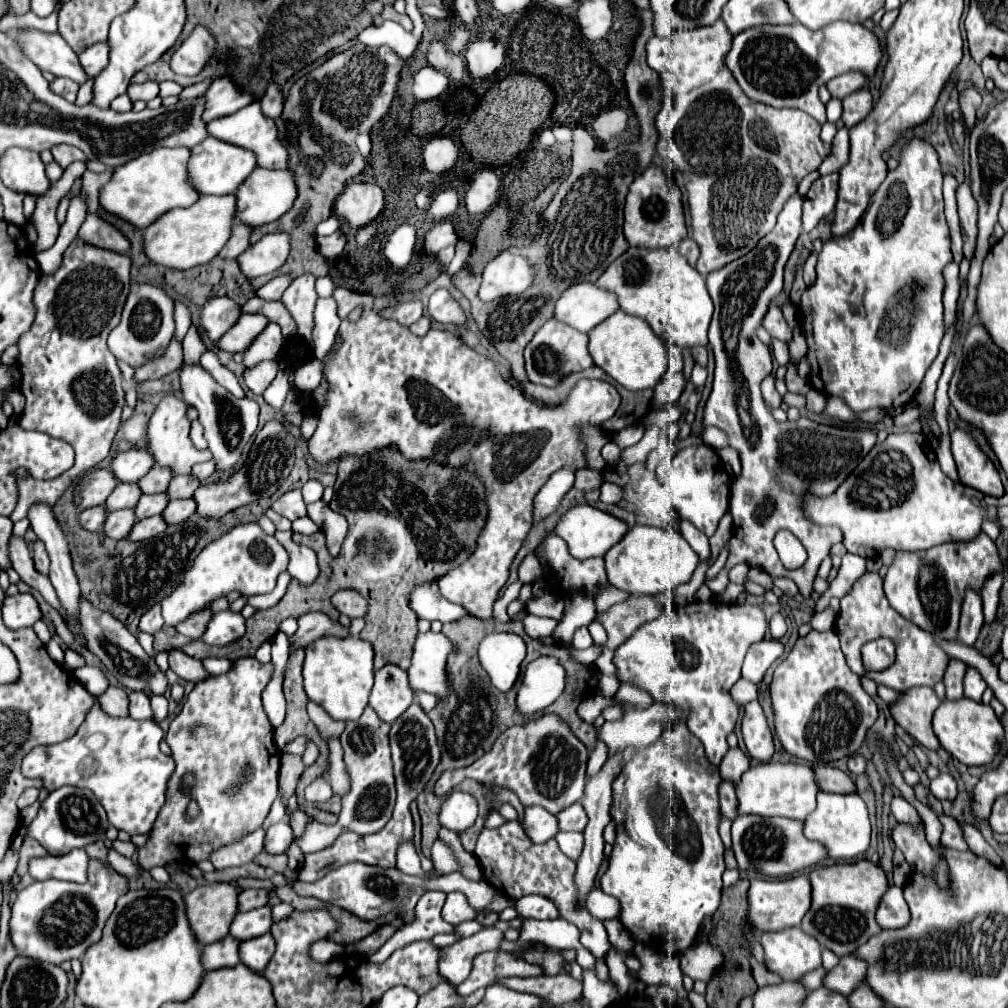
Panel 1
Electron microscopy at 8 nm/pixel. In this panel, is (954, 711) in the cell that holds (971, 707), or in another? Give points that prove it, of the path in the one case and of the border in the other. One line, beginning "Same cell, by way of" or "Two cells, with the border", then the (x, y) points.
Same cell, by way of (961, 707)

